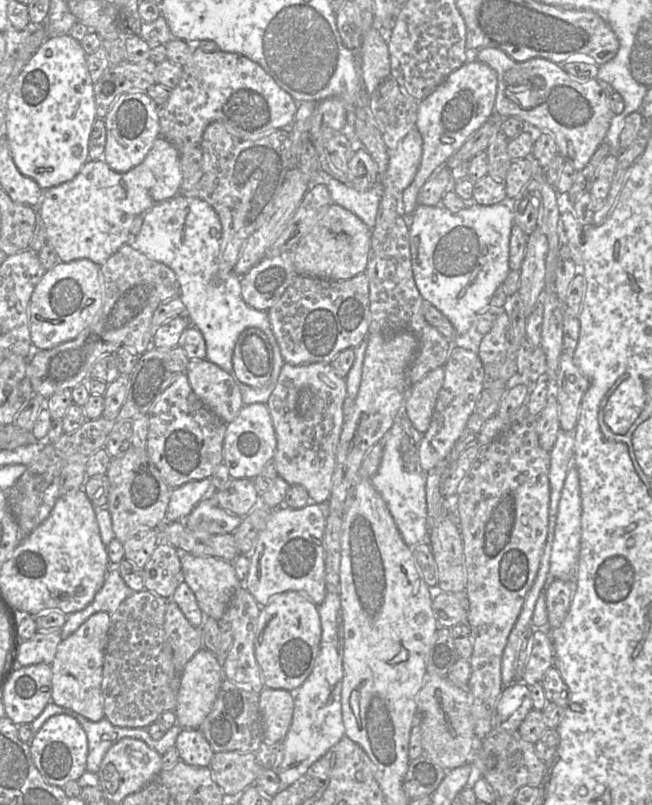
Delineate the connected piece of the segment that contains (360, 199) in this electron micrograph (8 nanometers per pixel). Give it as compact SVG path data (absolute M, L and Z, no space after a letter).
M321 173L320 180L312 180L312 184L319 183L328 187L333 203L354 213L372 231L383 194L383 185L380 182L365 192L359 192L328 174Z

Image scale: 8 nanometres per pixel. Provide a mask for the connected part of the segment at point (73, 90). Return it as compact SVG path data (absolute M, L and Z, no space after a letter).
M69 34L48 37L15 79L8 97L5 136L15 165L43 190L72 180L89 160L89 138L96 118L94 84L81 43Z

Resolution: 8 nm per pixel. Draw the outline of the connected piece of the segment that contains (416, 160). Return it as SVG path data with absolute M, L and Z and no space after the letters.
M414 127L399 143L395 150L389 151L389 163L386 172L386 187L402 193L414 180L422 157L422 136Z

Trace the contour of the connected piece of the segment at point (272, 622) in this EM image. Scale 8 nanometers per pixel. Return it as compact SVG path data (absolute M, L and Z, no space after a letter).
M297 591L280 593L261 607L254 652L265 687L296 692L314 667L321 634L318 606Z

